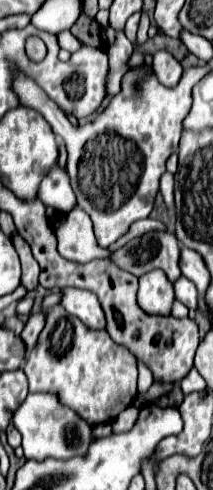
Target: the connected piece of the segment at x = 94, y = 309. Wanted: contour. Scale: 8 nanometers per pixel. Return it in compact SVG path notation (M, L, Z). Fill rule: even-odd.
M63 288L61 290L59 304L73 316L77 316L85 326L93 330L105 328L105 316L99 306L99 300L91 290L79 290L79 288Z

